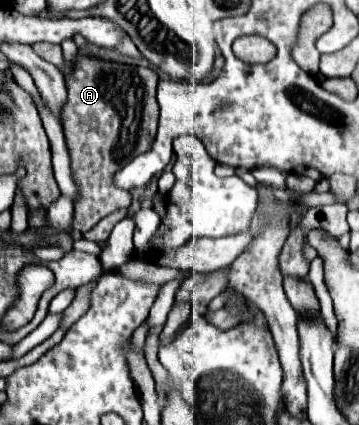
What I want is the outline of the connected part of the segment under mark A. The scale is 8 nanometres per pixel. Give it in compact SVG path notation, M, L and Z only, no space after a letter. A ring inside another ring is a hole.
M47 42L31 46L38 56L54 66L68 68L68 100L62 106L62 124L72 156L72 170L82 192L74 206L72 228L88 232L104 216L108 216L108 178L142 152L148 152L156 138L160 114L156 100L158 74L152 68L110 62L82 52L78 52L74 64L66 64L62 48L53 48Z

